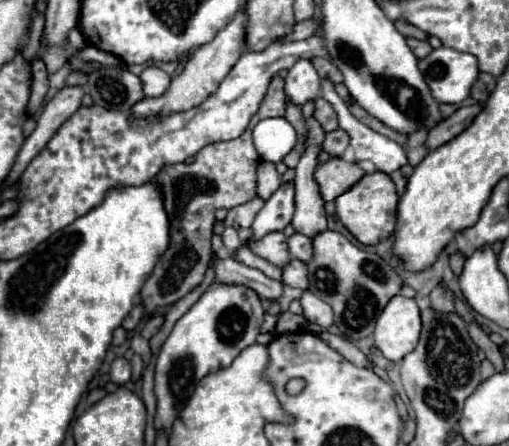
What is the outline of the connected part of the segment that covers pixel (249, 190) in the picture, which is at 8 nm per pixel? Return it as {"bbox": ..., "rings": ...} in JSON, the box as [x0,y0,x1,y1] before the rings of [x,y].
{"bbox":[141,75,285,313],"rings":[[[275,75],[269,83],[265,99],[259,105],[259,111],[247,125],[247,129],[231,141],[219,141],[203,147],[193,163],[175,163],[165,165],[155,183],[163,195],[163,205],[171,221],[171,243],[169,249],[159,257],[151,275],[141,287],[141,303],[145,303],[145,313],[155,311],[159,305],[173,305],[189,291],[193,291],[205,277],[209,261],[213,257],[211,237],[217,209],[233,209],[257,197],[257,167],[261,163],[259,153],[253,145],[253,127],[267,117],[285,115],[285,93],[283,79]]]}

